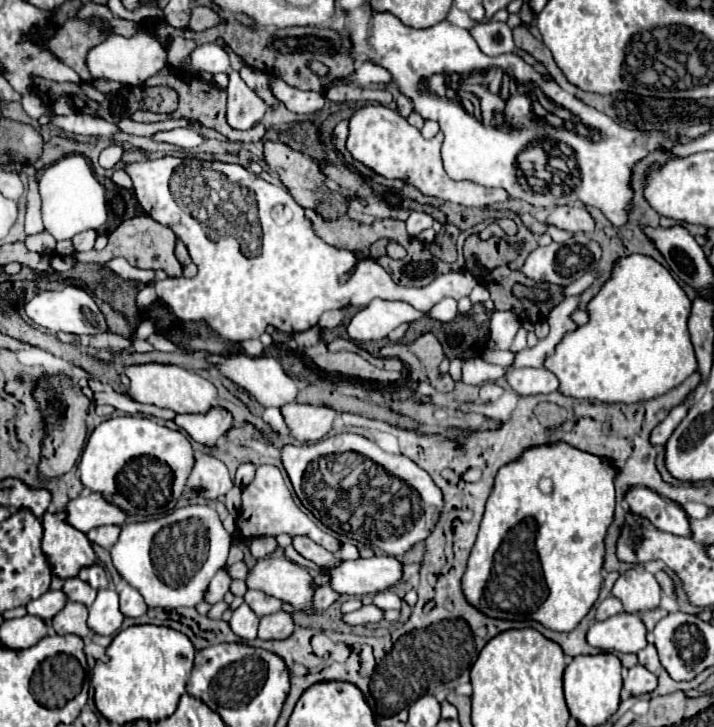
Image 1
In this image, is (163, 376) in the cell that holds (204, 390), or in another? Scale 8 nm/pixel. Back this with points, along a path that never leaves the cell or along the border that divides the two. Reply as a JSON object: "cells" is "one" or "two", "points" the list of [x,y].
{"cells":"one","points":[[184,377]]}

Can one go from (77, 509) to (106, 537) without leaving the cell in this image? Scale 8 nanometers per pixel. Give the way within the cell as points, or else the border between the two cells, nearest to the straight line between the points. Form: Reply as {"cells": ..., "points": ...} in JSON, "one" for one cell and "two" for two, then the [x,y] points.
{"cells":"two","points":[[86,534],[89,533],[92,529],[97,529],[98,527],[103,527],[106,525],[121,526]]}

